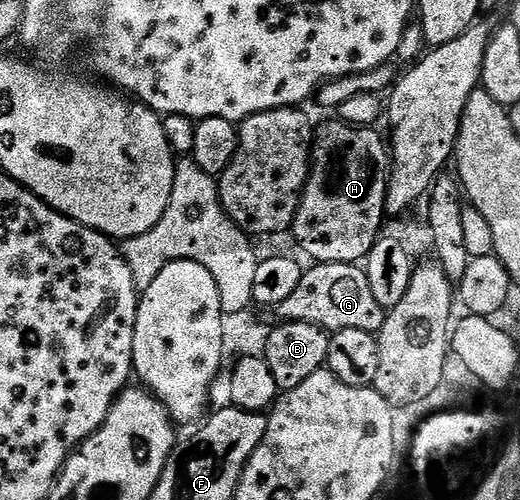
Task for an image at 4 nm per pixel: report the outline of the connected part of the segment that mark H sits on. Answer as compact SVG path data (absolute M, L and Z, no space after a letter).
M339 120L315 131L312 168L290 227L290 234L312 257L313 263L363 263L381 237L380 225L386 222L384 205L390 177L390 150L378 131Z

